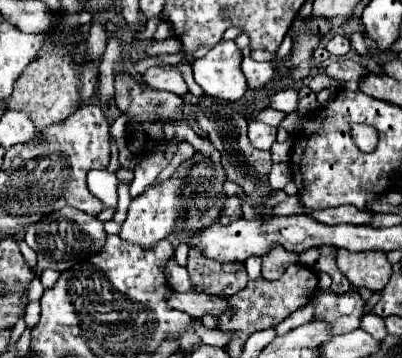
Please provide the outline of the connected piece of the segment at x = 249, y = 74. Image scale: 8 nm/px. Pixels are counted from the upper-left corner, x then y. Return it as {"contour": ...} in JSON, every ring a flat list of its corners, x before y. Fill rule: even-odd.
{"contour":[[251,56,245,58,245,78,251,90,265,88,271,82,273,74,275,70,271,62,255,62]]}

